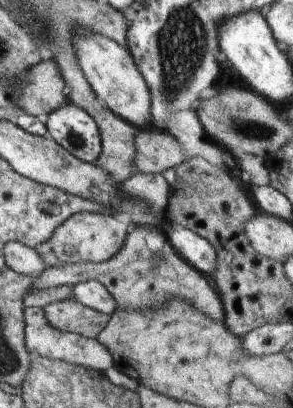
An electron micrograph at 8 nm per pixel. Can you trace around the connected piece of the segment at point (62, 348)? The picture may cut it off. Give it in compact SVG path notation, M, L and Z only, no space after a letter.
M26 307L23 314L23 345L27 353L45 356L52 360L71 362L90 370L105 371L112 366L113 360L110 353L93 338L84 338L79 334L60 331L47 323L41 307Z

